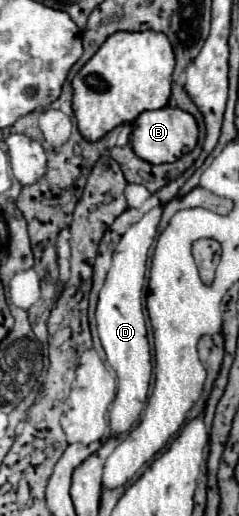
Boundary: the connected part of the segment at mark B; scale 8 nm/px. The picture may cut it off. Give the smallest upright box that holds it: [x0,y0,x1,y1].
[130,106,198,164]

